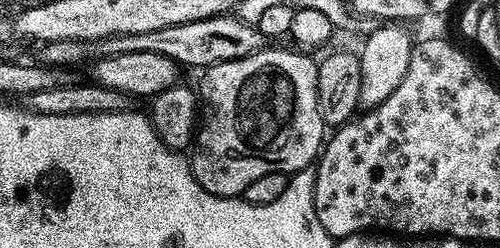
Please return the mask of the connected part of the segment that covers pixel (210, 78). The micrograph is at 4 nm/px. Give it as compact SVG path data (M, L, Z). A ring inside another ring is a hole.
M264 48L244 58L218 62L202 71L203 83L197 86L202 106L201 125L197 130L195 155L189 158L191 171L201 188L222 198L237 198L243 195L249 184L253 184L253 180L261 180L261 176L269 176L269 172L295 176L298 170L305 169L311 161L312 165L320 157L325 145L325 123L317 96L319 68L316 59L311 59L314 57L290 49Z

